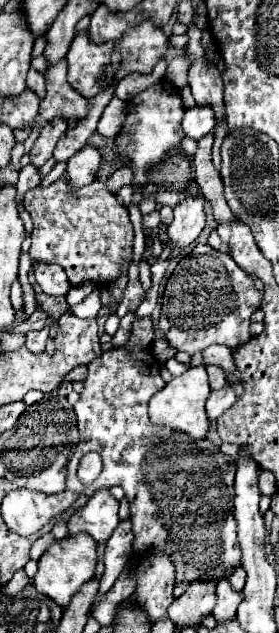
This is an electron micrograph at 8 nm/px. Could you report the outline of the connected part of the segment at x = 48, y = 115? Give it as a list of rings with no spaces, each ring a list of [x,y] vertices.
[[[61,60],[55,66],[47,66],[47,78],[45,78],[47,96],[41,100],[41,108],[39,108],[39,116],[47,122],[58,116],[65,120],[71,118],[81,120],[89,110],[89,100],[77,94],[77,90],[73,90],[67,84],[65,74],[67,74],[65,60]]]

